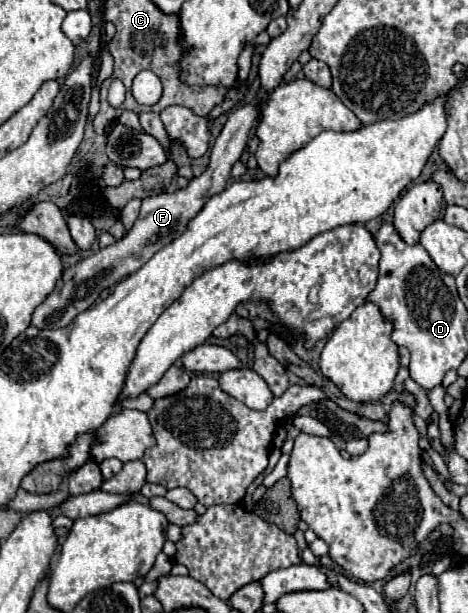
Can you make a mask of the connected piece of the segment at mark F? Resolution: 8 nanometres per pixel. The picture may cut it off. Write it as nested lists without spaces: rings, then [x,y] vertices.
[[[243,105],[237,111],[233,111],[211,147],[209,167],[199,177],[193,177],[185,189],[143,199],[141,213],[139,213],[133,229],[123,239],[119,239],[115,245],[99,249],[97,253],[81,259],[77,265],[67,267],[61,281],[55,285],[53,293],[35,309],[31,325],[35,325],[37,329],[67,327],[73,317],[87,311],[97,301],[97,297],[101,295],[103,289],[113,287],[127,275],[141,269],[159,249],[163,249],[163,245],[167,245],[175,237],[179,237],[179,233],[183,233],[183,227],[187,227],[187,223],[203,209],[203,205],[209,201],[209,197],[213,197],[225,189],[231,167],[241,157],[249,131],[255,125],[257,117],[259,117],[259,109],[255,105]]]

